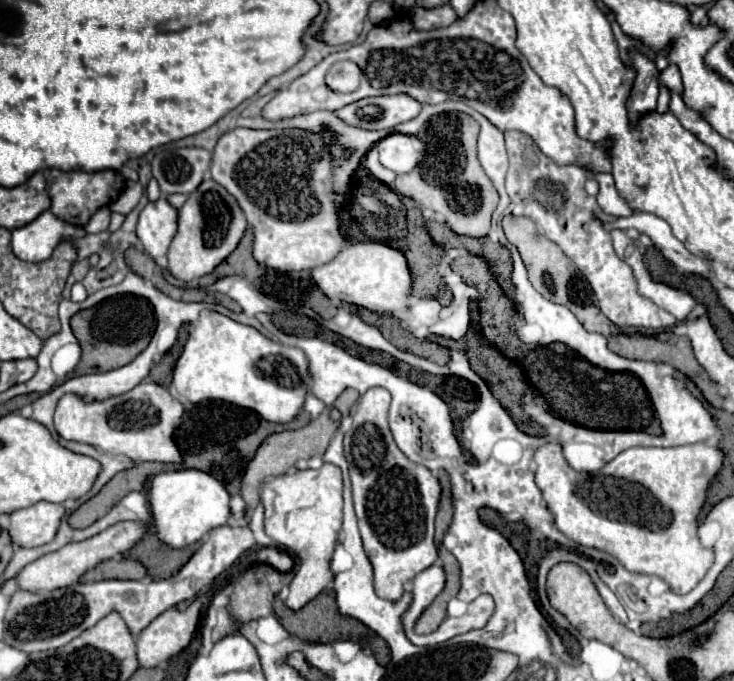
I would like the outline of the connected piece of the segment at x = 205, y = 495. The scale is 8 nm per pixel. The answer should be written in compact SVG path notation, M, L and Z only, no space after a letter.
M176 470L156 474L150 484L150 508L158 540L174 548L182 548L202 540L204 534L228 522L228 500L230 496L226 488L214 476L202 470Z

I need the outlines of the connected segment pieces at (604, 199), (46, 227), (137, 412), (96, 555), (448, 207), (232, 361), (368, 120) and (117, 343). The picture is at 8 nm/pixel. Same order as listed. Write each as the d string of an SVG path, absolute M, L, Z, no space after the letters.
M588 172L588 176L596 178L600 184L600 192L598 192L598 206L604 210L604 214L608 216L630 216L634 214L634 210L630 208L630 204L618 194L616 186L614 186L614 178L610 174L596 174L596 172Z
M42 212L36 220L32 220L30 224L22 226L22 228L16 228L12 230L12 250L14 254L24 260L24 262L42 262L46 258L52 256L52 250L54 246L62 240L62 238L84 238L86 236L86 230L80 228L80 226L70 226L62 220L58 220L52 212Z
M144 380L130 392L102 402L86 402L74 394L62 396L54 414L54 428L66 440L90 444L114 456L124 454L134 462L182 462L178 446L172 440L182 414L182 404L172 400L164 386Z
M120 522L120 524L110 526L104 532L96 534L88 540L66 544L62 550L44 554L36 562L22 568L20 574L16 576L18 588L20 590L30 590L30 592L50 592L50 590L56 590L56 588L66 588L66 586L74 584L86 570L92 570L102 560L108 560L116 554L128 552L142 536L144 536L144 528L138 522Z
M446 112L430 118L422 162L412 172L396 178L396 194L412 198L422 208L434 210L452 232L470 238L488 236L490 216L498 204L498 192L476 156L478 130L478 122L460 112Z
M204 310L198 318L198 324L190 328L188 342L184 344L184 350L174 366L172 386L180 394L184 394L192 404L198 404L204 400L222 400L242 408L250 408L268 422L284 424L284 422L290 422L304 406L306 378L308 378L308 360L302 350L272 342L266 336L262 336L258 330L254 330L252 326L238 324L224 314Z
M406 94L396 96L376 96L376 98L362 98L352 102L336 112L340 120L350 126L364 128L364 130L382 130L394 128L396 124L408 122L420 114L422 104Z
M126 294L126 296L108 298L92 308L80 310L70 318L70 328L82 348L82 358L80 364L76 366L76 372L92 374L130 364L148 346L156 322L154 322L154 310L144 298Z

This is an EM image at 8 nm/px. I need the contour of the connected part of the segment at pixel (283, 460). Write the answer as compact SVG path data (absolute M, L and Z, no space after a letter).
M344 390L338 400L326 408L324 414L320 414L316 420L312 420L308 426L300 428L300 430L284 430L284 432L278 432L278 434L272 434L268 436L256 450L256 456L248 462L246 470L244 470L244 476L242 476L242 482L240 482L240 494L246 502L246 520L252 518L252 512L258 504L258 494L260 494L260 486L262 482L268 478L268 476L278 476L278 474L286 474L298 460L306 460L306 458L312 458L312 456L322 456L324 450L328 448L328 442L334 434L334 430L338 428L338 422L330 418L330 410L338 410L342 416L348 414L348 410L352 408L352 404L358 400L358 392L356 390Z

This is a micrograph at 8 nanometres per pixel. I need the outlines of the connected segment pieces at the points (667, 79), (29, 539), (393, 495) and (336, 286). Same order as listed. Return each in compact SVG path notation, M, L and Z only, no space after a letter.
M668 64L662 72L660 72L660 82L664 82L664 86L666 88L670 88L670 90L674 90L676 94L680 94L682 96L682 76L680 76L680 70L678 70L678 66L674 66L674 64Z
M38 502L34 506L16 510L10 516L10 540L24 548L44 546L54 540L62 516L64 506L52 502Z
M372 388L360 396L352 428L344 436L354 510L364 552L374 568L374 590L384 600L398 600L404 584L438 560L434 546L434 516L440 502L438 478L424 466L410 462L396 446L388 428L390 392Z
M370 240L352 242L346 248L342 248L336 254L336 258L312 270L312 280L326 298L356 304L378 314L392 310L406 310L412 288L412 278L404 254L396 248Z

